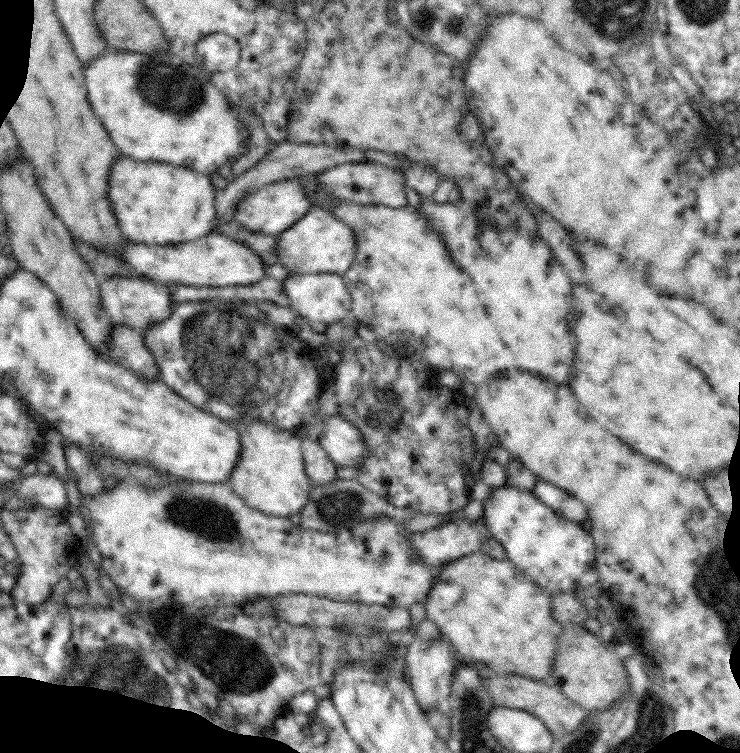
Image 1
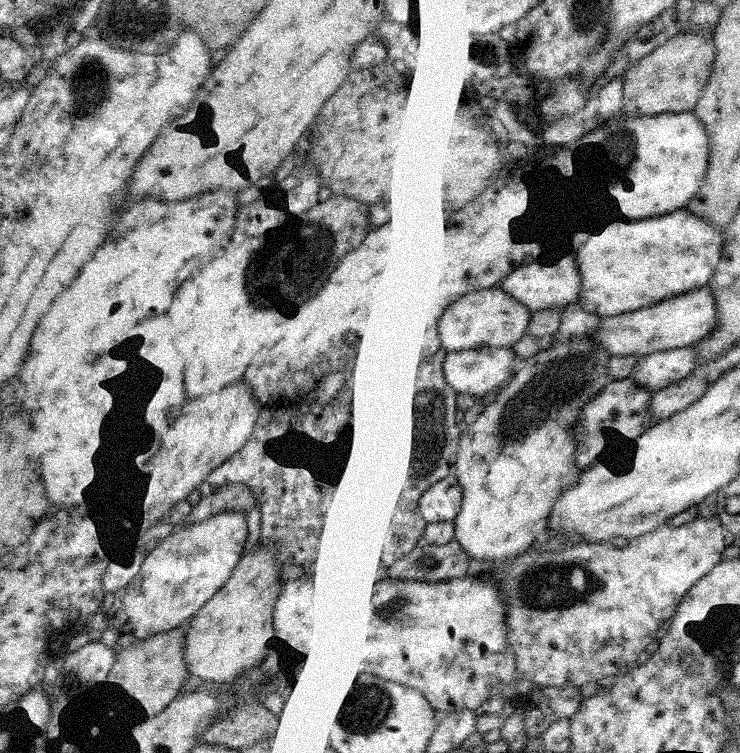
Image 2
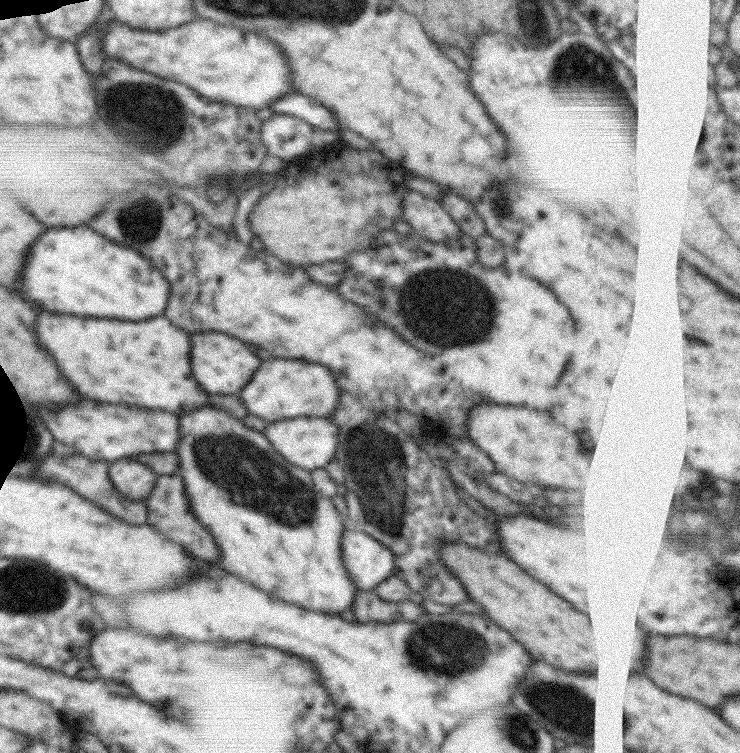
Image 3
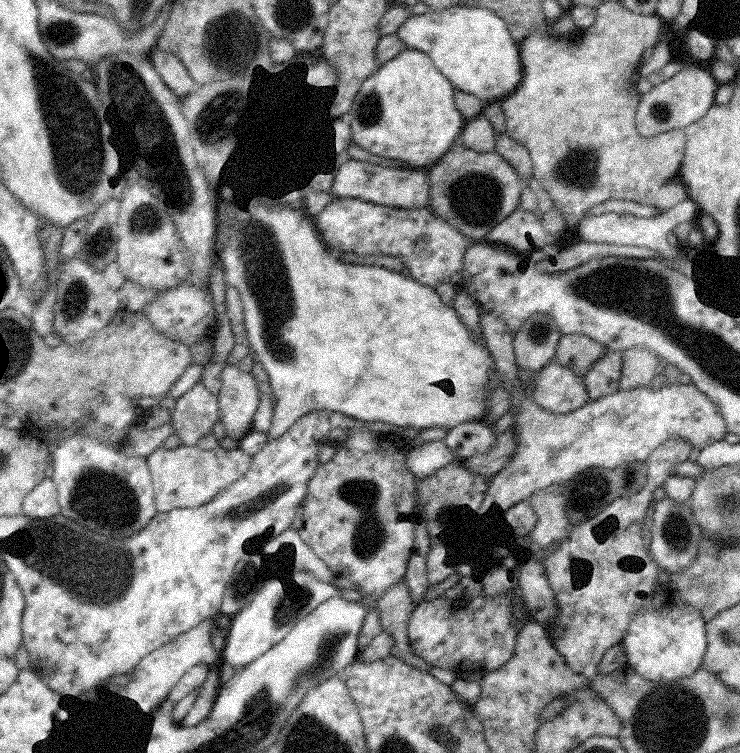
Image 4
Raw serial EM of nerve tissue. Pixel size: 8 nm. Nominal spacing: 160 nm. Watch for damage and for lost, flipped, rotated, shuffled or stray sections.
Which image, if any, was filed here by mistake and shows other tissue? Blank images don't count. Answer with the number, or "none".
4

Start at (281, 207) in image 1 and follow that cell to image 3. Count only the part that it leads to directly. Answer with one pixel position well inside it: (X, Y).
(221, 364)

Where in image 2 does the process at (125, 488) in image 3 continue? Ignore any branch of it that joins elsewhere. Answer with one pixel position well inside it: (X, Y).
(655, 372)

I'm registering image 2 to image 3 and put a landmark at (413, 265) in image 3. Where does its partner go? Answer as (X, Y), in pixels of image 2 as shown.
(332, 211)

